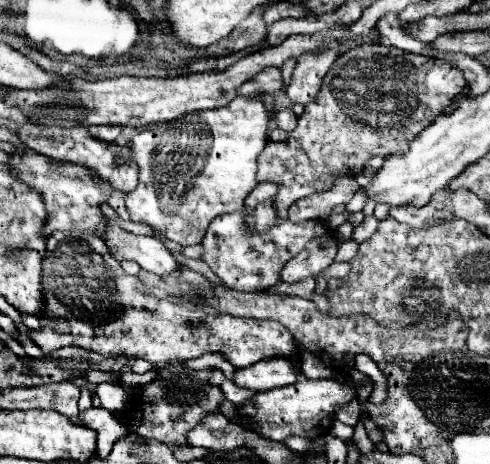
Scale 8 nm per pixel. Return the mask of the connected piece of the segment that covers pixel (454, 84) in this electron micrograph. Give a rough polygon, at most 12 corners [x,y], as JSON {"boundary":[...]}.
{"boundary":[[338,56],[258,182],[288,208],[408,148],[468,82],[454,62]]}

